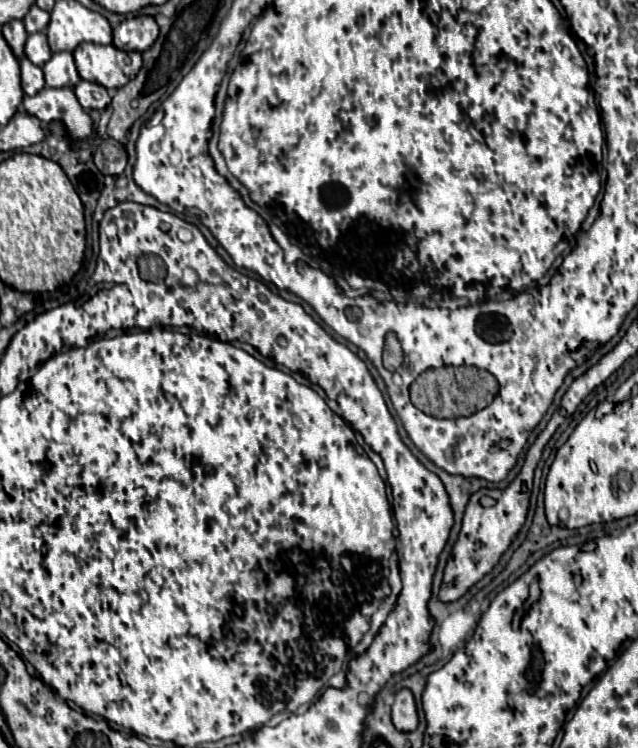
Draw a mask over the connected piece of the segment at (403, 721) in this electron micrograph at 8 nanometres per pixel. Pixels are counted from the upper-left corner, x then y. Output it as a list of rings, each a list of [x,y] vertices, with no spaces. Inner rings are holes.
[[[409,689],[397,691],[395,703],[393,703],[393,725],[399,731],[415,731],[417,723],[419,723],[419,719],[417,719],[413,693]]]

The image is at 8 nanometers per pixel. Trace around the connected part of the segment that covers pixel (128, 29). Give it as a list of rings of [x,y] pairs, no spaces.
[[[141,15],[131,17],[119,23],[119,27],[113,31],[113,45],[123,51],[147,51],[159,35],[159,25],[153,17]]]

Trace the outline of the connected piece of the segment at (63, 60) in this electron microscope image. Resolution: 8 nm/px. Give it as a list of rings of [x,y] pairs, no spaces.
[[[53,53],[53,57],[43,65],[45,81],[49,87],[75,87],[81,77],[75,67],[71,53]]]

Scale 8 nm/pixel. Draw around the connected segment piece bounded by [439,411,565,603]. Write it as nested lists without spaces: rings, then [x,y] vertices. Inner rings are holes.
[[[553,413],[551,421],[547,423],[547,427],[537,435],[535,443],[529,447],[527,451],[527,457],[525,457],[525,463],[519,471],[519,475],[503,489],[481,489],[477,493],[471,495],[469,503],[467,503],[467,509],[465,509],[465,515],[463,515],[463,527],[461,527],[461,533],[453,545],[453,553],[451,557],[447,559],[447,565],[445,565],[445,575],[443,575],[443,585],[439,589],[439,601],[443,603],[453,603],[457,601],[461,595],[465,595],[465,591],[475,585],[481,577],[485,577],[499,561],[499,557],[505,553],[505,549],[511,545],[511,541],[515,539],[515,535],[519,533],[521,525],[525,523],[525,517],[529,510],[529,491],[531,491],[531,485],[533,485],[533,471],[541,459],[541,453],[543,453],[543,447],[547,445],[547,441],[551,439],[551,435],[555,433],[555,429],[565,421],[565,417],[561,417],[561,413]],[[483,495],[489,495],[495,499],[495,505],[493,507],[481,507],[479,505],[479,499]]]

